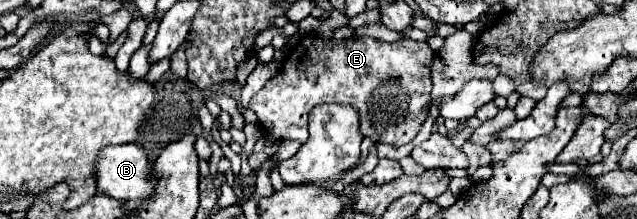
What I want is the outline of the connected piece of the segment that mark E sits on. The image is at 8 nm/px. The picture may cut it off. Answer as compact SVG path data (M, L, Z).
M317 35L303 37L287 55L283 63L283 71L279 71L273 79L265 83L261 91L257 91L249 103L249 109L257 113L257 119L265 131L265 135L275 137L277 141L297 139L305 143L309 139L307 133L307 115L319 103L349 103L359 109L361 117L361 133L375 143L391 143L405 145L415 139L423 121L427 119L427 103L431 101L431 61L433 51L423 41L399 39L395 43L375 41L369 37L349 37L349 39L321 39Z

